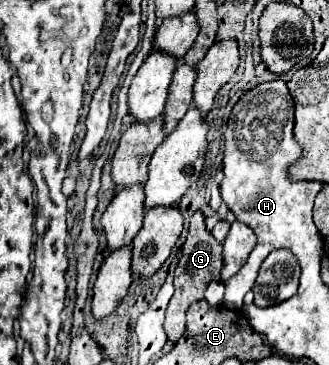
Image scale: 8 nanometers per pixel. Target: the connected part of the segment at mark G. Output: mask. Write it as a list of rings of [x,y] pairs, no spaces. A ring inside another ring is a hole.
[[[198,210],[190,218],[190,228],[188,228],[186,242],[180,248],[180,262],[178,262],[176,274],[174,274],[174,288],[176,288],[176,292],[174,292],[174,296],[172,296],[170,304],[168,304],[166,320],[164,320],[164,330],[166,330],[168,340],[172,344],[184,334],[184,324],[186,324],[184,312],[188,310],[188,306],[192,302],[198,302],[198,300],[204,298],[204,292],[206,292],[206,288],[208,288],[208,284],[212,280],[220,282],[220,270],[222,270],[222,266],[224,266],[224,260],[222,260],[222,244],[206,228],[204,214]]]

